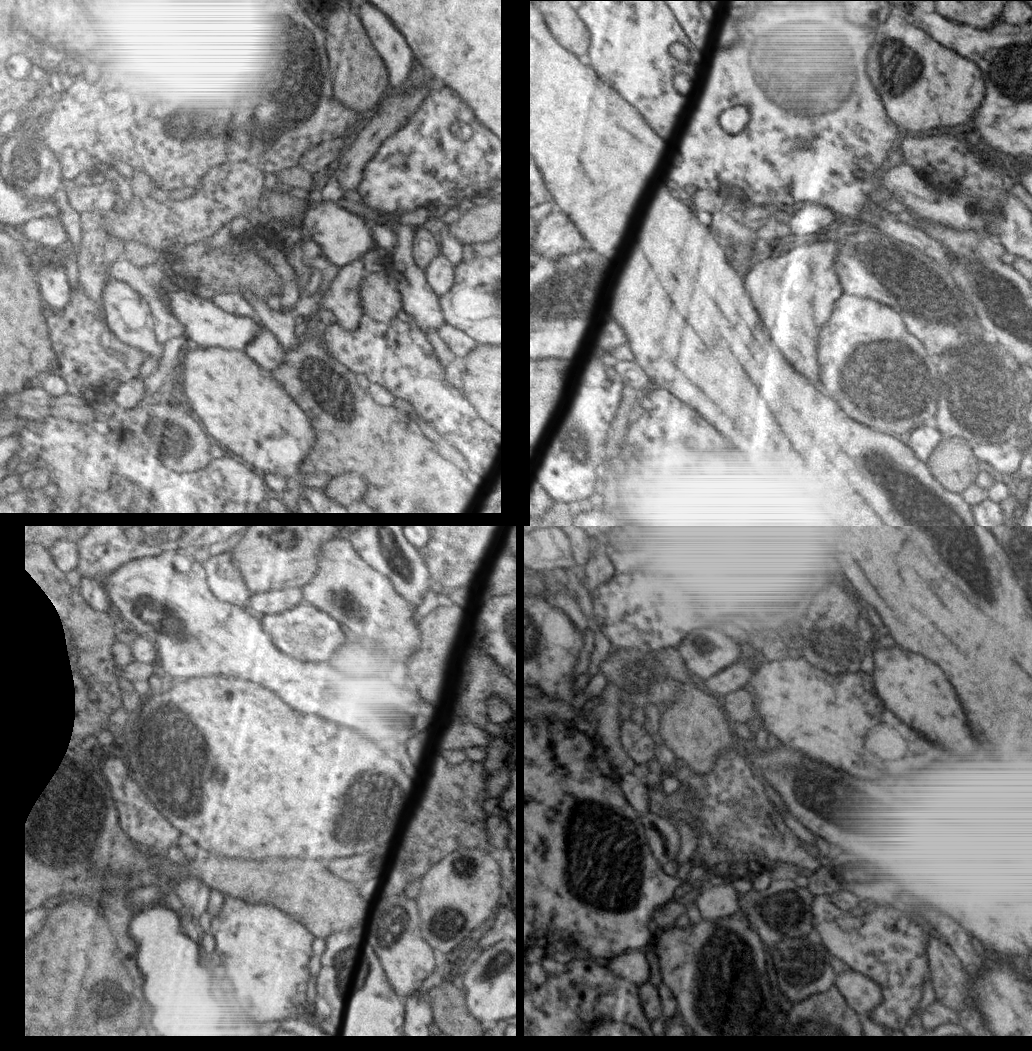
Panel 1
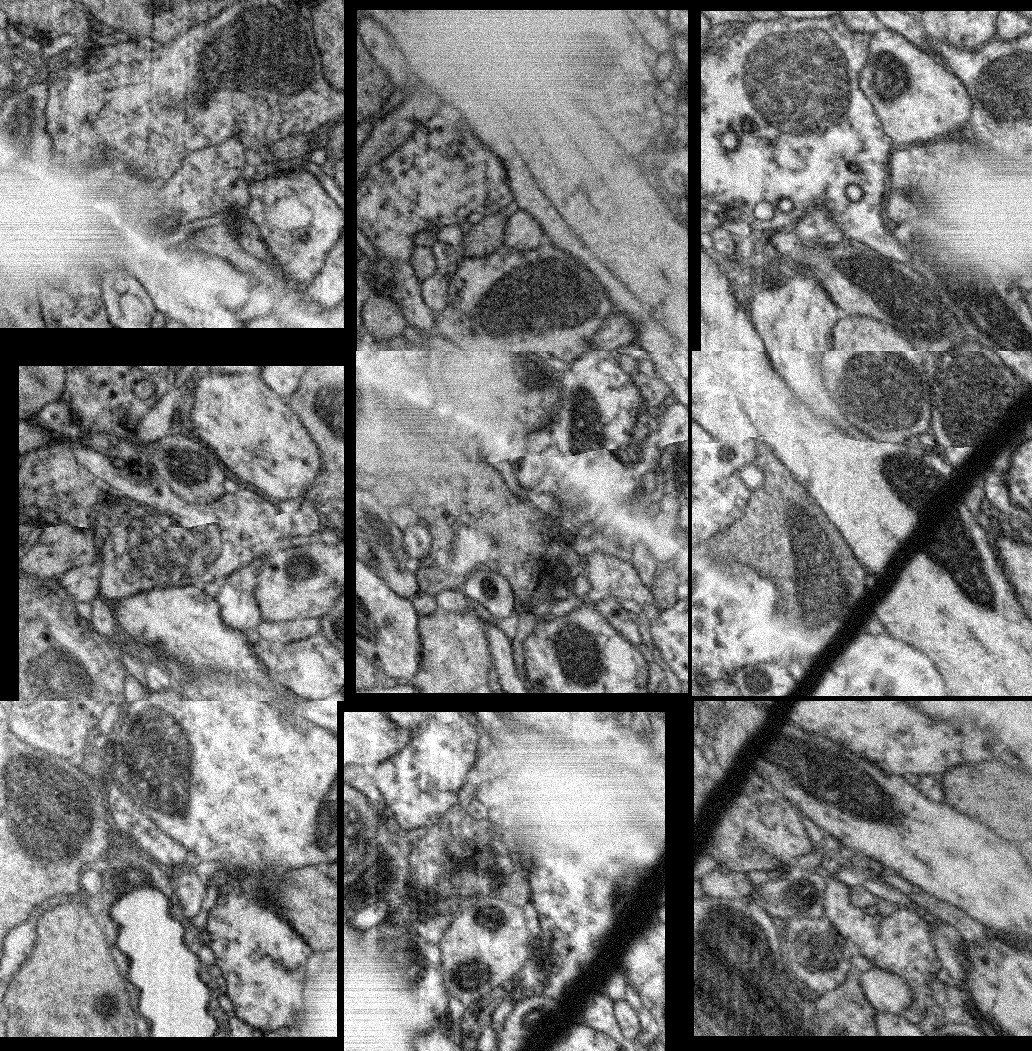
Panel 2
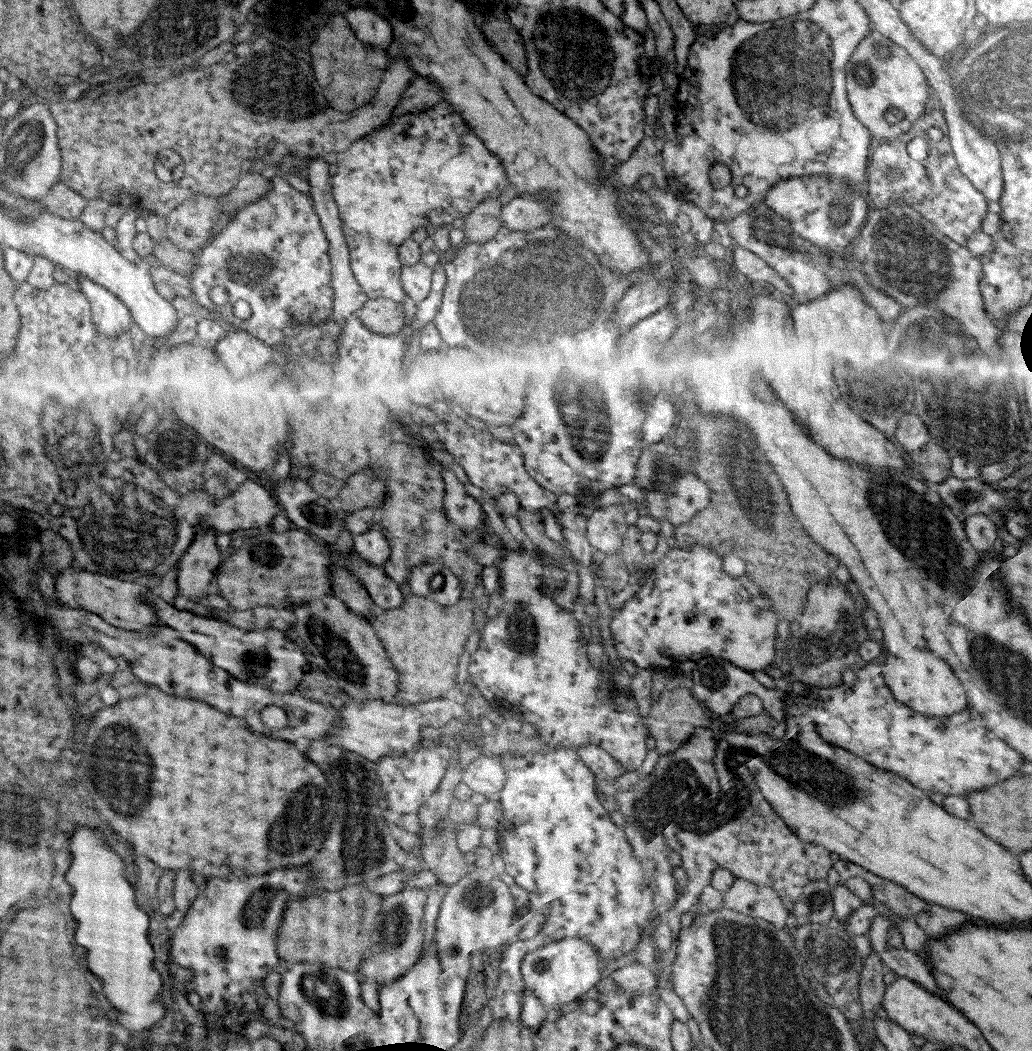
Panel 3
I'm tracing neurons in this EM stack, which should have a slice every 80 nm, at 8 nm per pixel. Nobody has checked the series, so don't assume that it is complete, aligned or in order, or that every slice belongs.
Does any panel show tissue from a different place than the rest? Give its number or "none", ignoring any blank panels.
none

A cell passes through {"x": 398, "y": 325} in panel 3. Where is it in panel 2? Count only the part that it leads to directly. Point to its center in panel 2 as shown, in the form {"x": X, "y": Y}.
{"x": 382, "y": 317}

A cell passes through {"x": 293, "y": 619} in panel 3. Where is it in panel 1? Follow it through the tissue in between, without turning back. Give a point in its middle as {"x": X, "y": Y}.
{"x": 271, "y": 603}

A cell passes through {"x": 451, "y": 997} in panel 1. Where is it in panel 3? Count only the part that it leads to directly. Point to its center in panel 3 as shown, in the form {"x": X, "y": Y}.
{"x": 507, "y": 1047}

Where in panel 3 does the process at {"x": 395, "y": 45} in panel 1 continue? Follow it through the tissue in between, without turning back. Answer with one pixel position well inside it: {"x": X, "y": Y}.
{"x": 372, "y": 30}

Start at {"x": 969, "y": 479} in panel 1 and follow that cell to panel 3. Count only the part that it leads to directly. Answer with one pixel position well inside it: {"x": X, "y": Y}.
{"x": 931, "y": 461}

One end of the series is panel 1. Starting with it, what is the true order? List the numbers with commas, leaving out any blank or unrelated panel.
1, 2, 3

